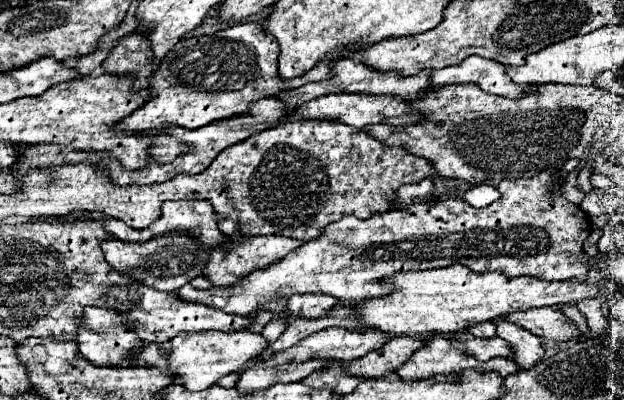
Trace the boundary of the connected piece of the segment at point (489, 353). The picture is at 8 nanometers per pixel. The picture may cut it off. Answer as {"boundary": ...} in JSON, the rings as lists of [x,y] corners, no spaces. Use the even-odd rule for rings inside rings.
{"boundary":[[[457,332],[457,334],[451,334],[451,338],[457,338],[459,342],[463,342],[467,352],[477,356],[477,360],[481,360],[481,362],[487,362],[497,356],[501,356],[501,358],[513,356],[509,344],[505,344],[505,340],[501,340],[497,336],[495,338],[475,338],[469,332]]]}

